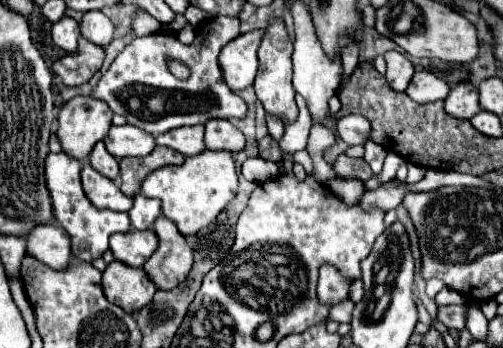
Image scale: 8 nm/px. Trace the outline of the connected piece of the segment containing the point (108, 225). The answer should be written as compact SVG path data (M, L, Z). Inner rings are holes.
M64 153L48 155L46 165L44 165L44 177L46 177L46 187L52 199L52 211L54 219L66 229L72 241L72 253L80 261L94 261L104 255L108 249L108 237L114 233L126 233L130 231L130 219L128 213L118 213L110 209L96 209L88 197L84 195L82 185L80 185L80 161L74 161L66 157Z

